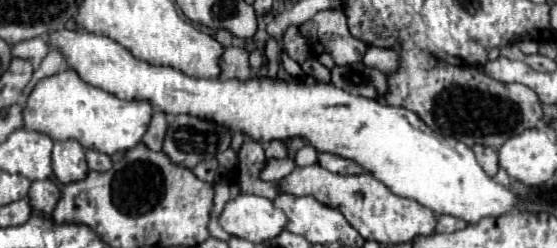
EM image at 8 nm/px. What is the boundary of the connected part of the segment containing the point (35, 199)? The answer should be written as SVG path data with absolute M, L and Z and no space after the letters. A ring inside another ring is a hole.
M47 178L47 180L35 180L29 188L29 202L35 212L51 214L55 204L59 200L59 186Z

